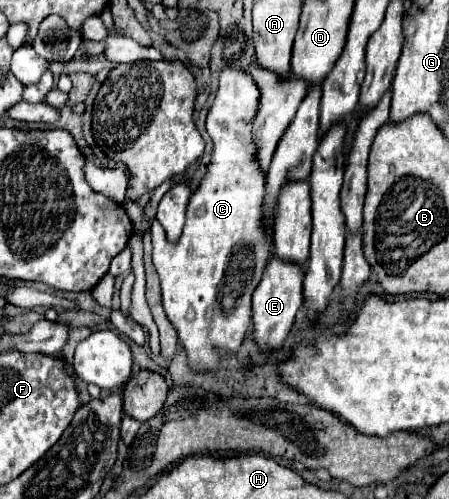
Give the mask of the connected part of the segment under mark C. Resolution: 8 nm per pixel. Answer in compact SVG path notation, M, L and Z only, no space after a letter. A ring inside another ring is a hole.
M234 65L222 67L218 93L206 117L206 131L212 137L214 153L208 171L188 201L184 233L180 241L172 245L166 241L160 223L152 223L152 255L162 283L164 311L178 333L178 341L188 353L190 367L194 371L216 369L220 363L220 351L238 351L252 317L252 291L258 287L268 261L268 243L264 243L264 231L260 231L260 219L264 219L266 171L260 171L260 167L256 167L256 159L252 159L256 153L256 141L252 139L252 119L256 115L258 101L260 91L256 81L244 69ZM184 251L200 251L200 265L196 259L196 271L194 257L188 261Z

